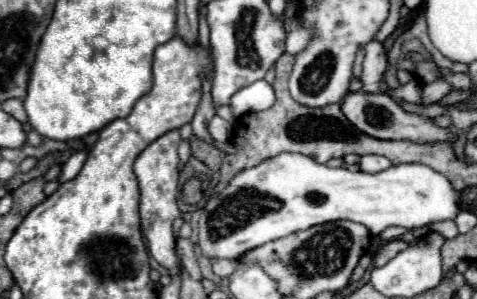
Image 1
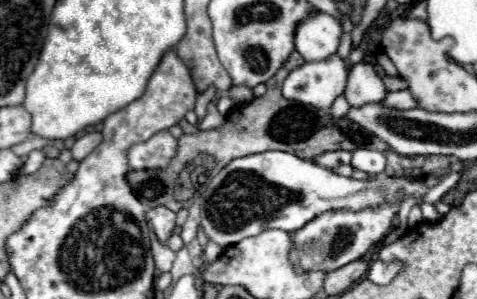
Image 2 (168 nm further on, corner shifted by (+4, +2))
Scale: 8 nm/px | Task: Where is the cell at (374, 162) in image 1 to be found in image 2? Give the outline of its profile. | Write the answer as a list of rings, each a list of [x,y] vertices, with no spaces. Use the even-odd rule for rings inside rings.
[[[366,148],[352,152],[352,168],[358,168],[370,176],[384,172],[384,166],[386,166],[386,158],[382,152],[366,150]]]

